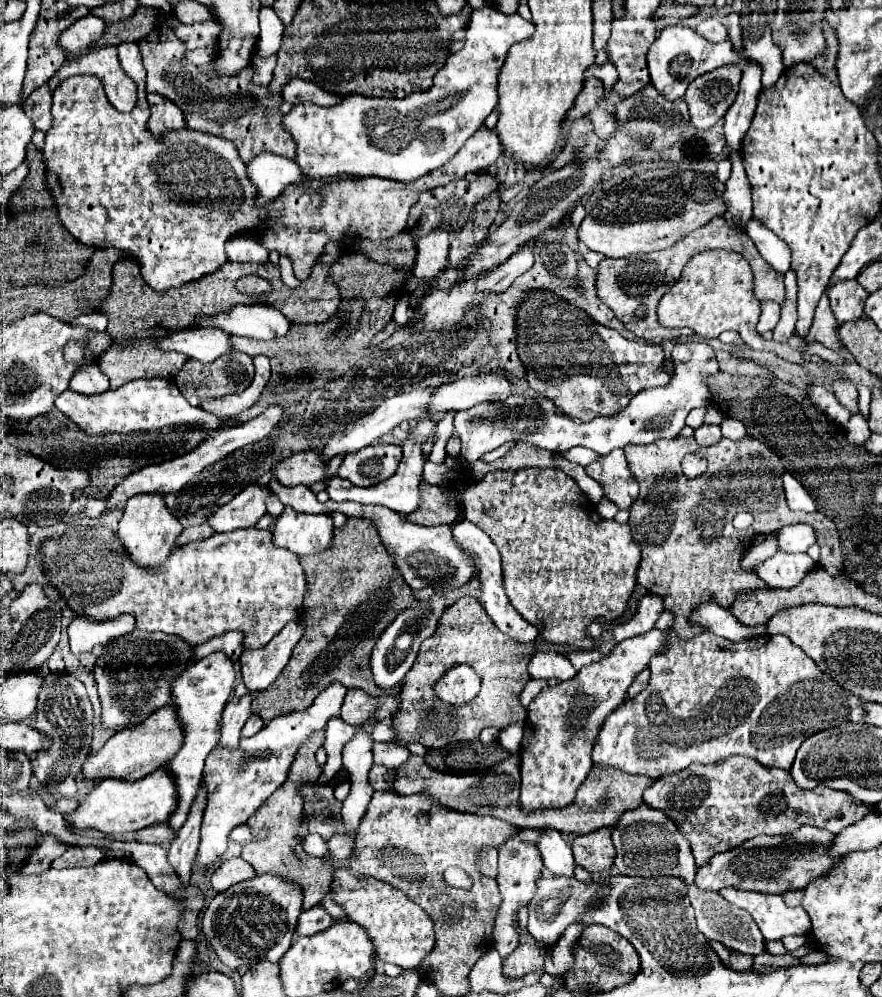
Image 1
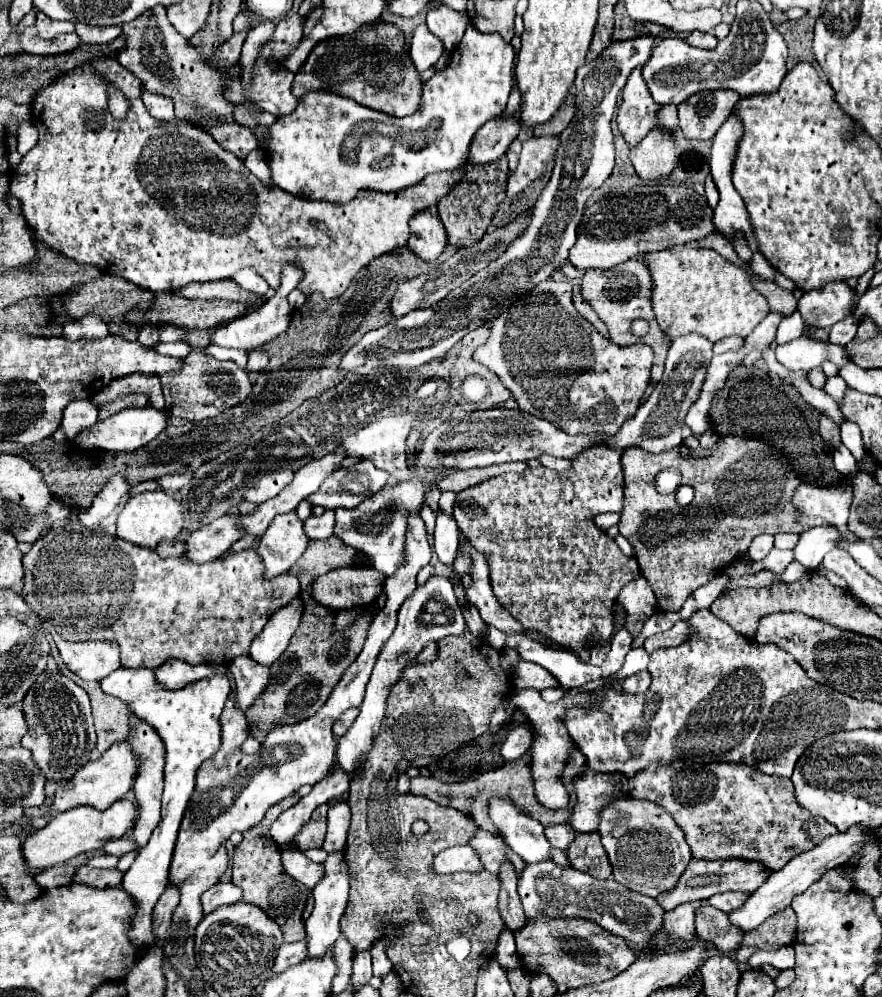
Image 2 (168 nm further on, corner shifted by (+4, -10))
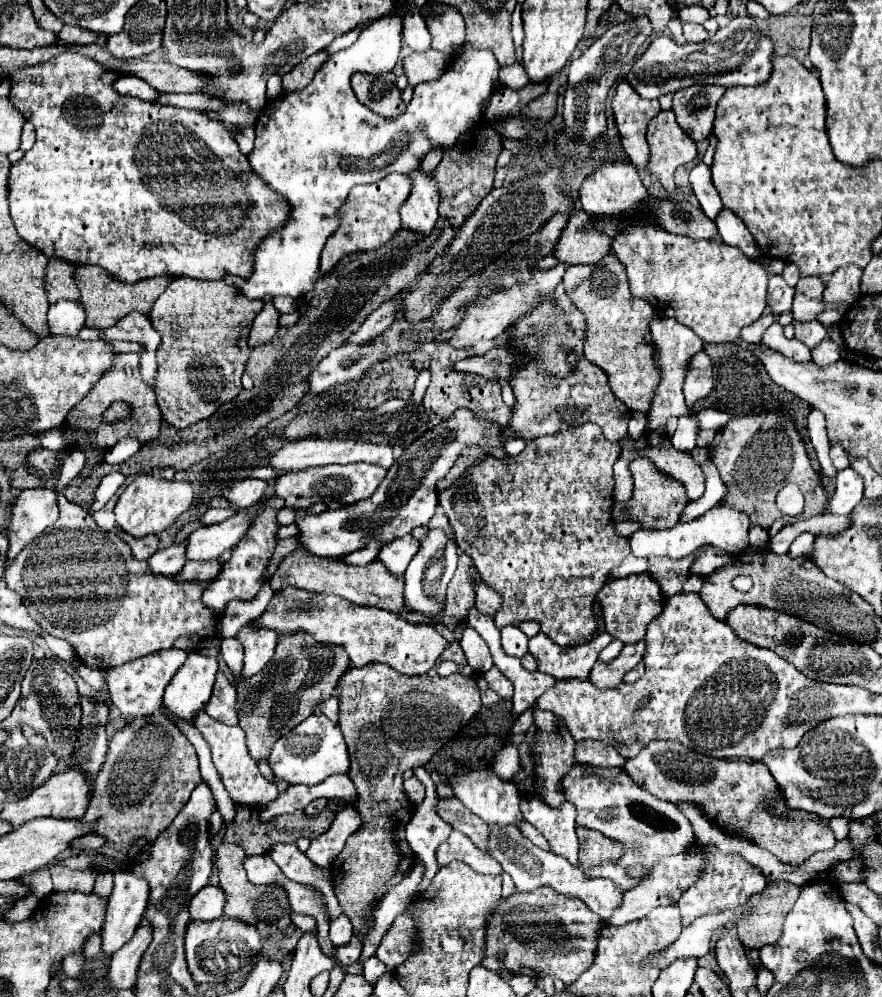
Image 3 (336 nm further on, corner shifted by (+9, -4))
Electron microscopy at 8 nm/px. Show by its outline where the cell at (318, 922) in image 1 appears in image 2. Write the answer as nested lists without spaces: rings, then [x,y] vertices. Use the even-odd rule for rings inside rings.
[[[306,940],[292,942],[292,944],[282,944],[276,956],[276,962],[272,966],[272,974],[282,974],[290,966],[296,966],[298,962],[304,962],[306,958]]]

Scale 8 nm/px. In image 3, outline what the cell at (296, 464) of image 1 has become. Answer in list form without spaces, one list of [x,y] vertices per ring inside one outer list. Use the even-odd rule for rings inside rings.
[[[245,478],[245,480],[237,480],[231,486],[227,486],[223,490],[223,496],[227,500],[231,500],[233,506],[237,508],[245,508],[255,504],[257,500],[261,500],[265,496],[269,482],[261,480],[261,478]]]

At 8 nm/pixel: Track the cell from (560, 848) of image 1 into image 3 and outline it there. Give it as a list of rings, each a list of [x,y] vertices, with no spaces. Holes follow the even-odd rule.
[[[473,770],[469,774],[457,776],[457,782],[453,784],[455,796],[481,820],[485,820],[489,826],[515,826],[521,828],[523,814],[521,814],[521,794],[515,784],[503,782],[499,776],[495,776],[491,770]]]

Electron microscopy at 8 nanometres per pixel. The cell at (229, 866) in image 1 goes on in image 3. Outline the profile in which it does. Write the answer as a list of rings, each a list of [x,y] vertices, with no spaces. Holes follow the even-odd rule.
[[[207,884],[191,900],[191,918],[193,920],[219,918],[223,916],[223,906],[225,906],[225,894],[221,892],[221,888]]]

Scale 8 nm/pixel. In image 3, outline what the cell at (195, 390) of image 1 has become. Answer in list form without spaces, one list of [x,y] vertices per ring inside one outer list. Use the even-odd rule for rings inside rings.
[[[173,278],[149,314],[153,328],[161,334],[155,394],[165,422],[187,428],[211,416],[223,402],[243,390],[241,374],[251,354],[248,338],[253,318],[263,304],[263,300],[251,300],[223,280]]]

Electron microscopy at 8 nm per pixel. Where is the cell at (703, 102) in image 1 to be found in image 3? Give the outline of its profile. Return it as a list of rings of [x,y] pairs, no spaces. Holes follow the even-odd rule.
[[[695,84],[673,94],[673,112],[677,124],[695,142],[705,140],[713,132],[715,108],[719,98],[725,94],[723,86]]]

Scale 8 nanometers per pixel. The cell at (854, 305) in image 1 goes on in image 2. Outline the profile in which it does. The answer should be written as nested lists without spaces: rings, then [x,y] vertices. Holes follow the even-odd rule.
[[[828,282],[820,290],[804,292],[798,300],[798,312],[804,318],[806,326],[830,328],[842,318],[850,316],[854,290],[844,282]]]

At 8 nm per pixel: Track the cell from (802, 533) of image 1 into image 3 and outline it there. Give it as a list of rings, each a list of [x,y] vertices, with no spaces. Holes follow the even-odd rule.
[[[853,468],[837,470],[837,484],[829,502],[829,514],[849,514],[863,500],[863,480]]]

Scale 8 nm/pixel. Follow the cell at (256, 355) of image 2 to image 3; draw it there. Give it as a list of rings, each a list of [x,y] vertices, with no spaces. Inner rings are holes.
[[[271,302],[263,306],[263,310],[255,316],[251,336],[249,336],[249,348],[257,348],[261,344],[267,344],[275,332],[279,330],[279,312]]]

